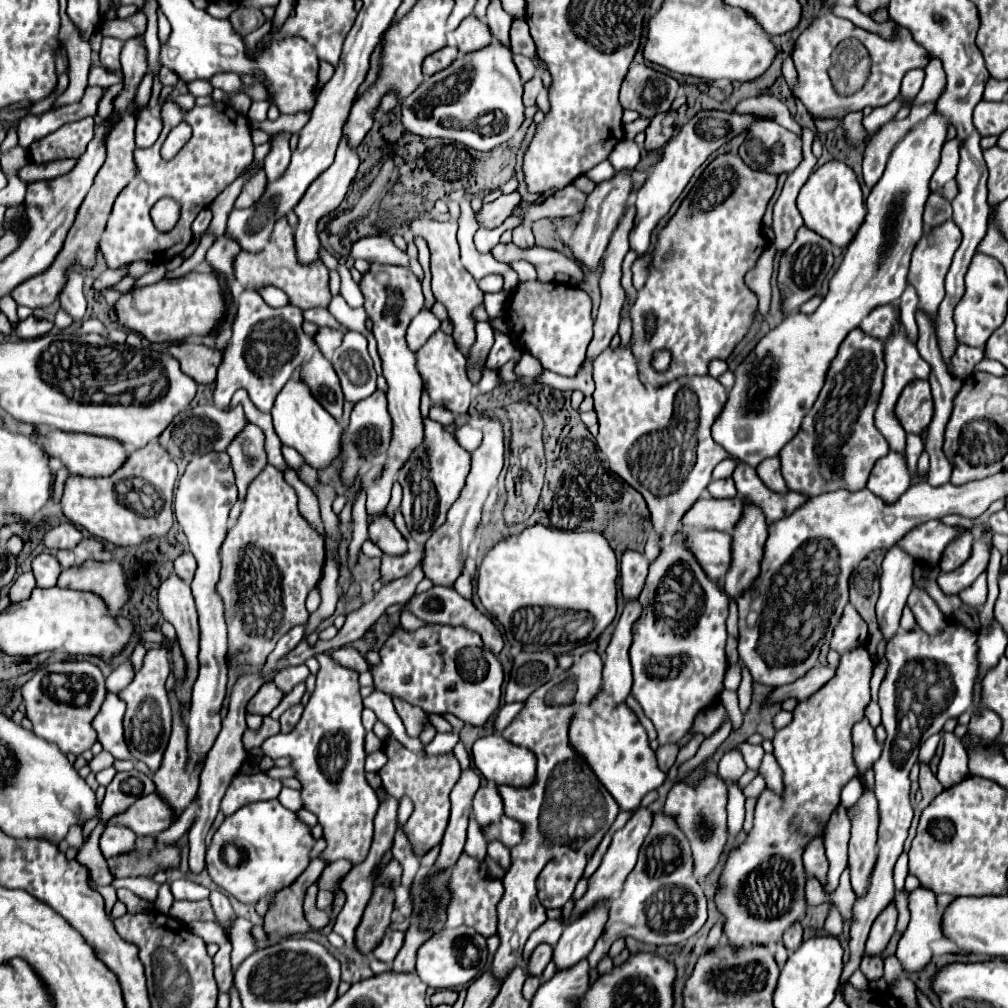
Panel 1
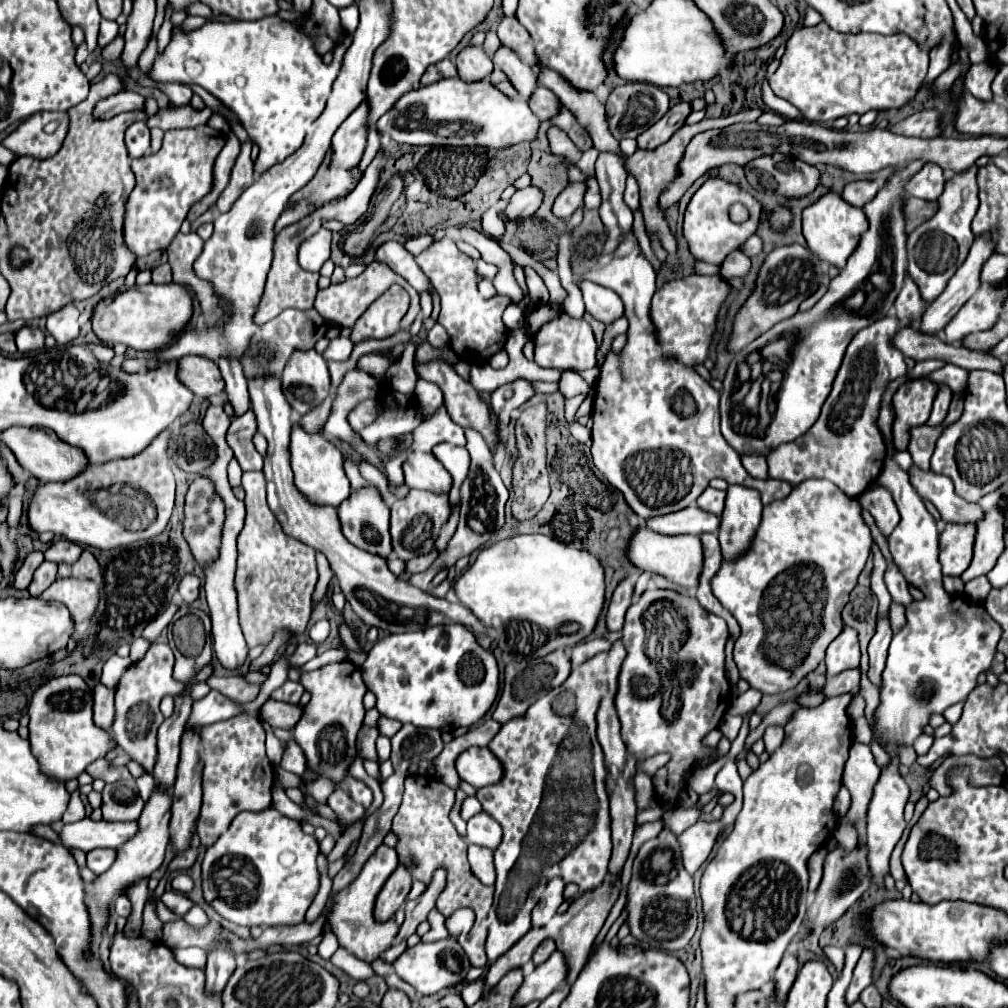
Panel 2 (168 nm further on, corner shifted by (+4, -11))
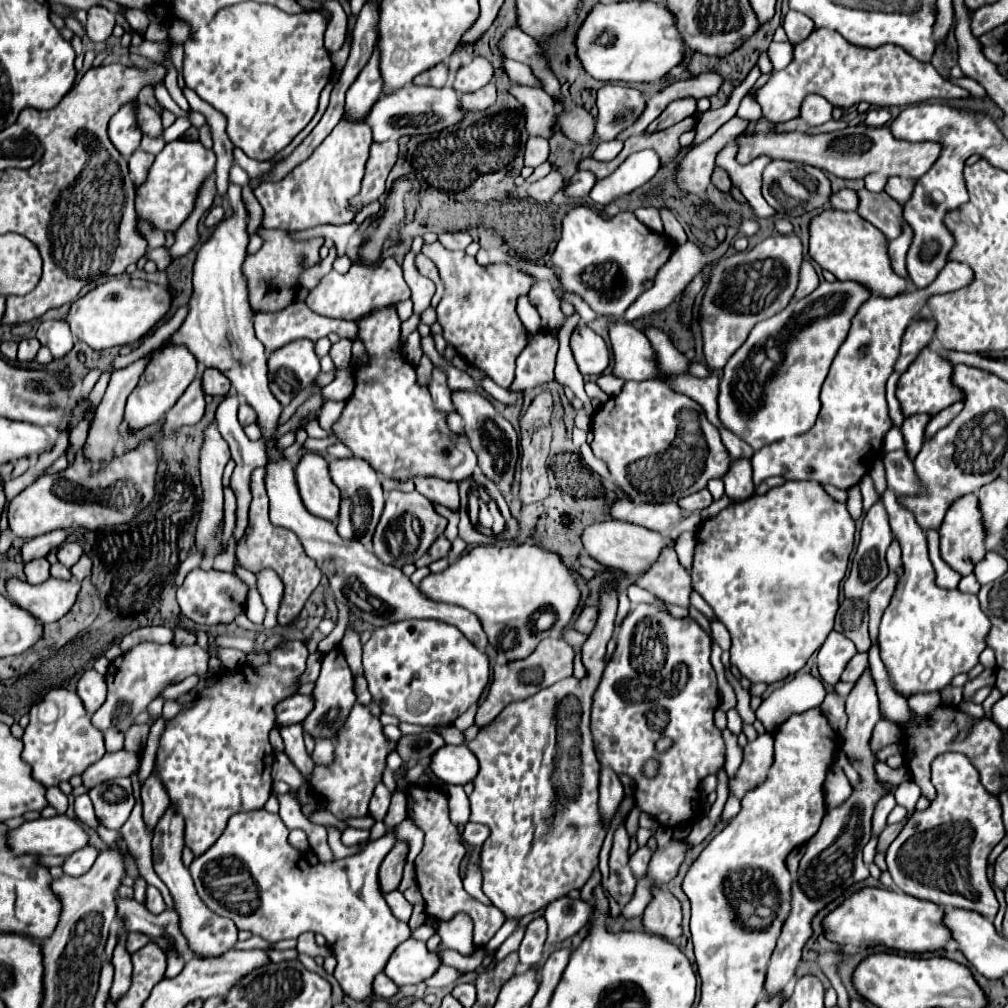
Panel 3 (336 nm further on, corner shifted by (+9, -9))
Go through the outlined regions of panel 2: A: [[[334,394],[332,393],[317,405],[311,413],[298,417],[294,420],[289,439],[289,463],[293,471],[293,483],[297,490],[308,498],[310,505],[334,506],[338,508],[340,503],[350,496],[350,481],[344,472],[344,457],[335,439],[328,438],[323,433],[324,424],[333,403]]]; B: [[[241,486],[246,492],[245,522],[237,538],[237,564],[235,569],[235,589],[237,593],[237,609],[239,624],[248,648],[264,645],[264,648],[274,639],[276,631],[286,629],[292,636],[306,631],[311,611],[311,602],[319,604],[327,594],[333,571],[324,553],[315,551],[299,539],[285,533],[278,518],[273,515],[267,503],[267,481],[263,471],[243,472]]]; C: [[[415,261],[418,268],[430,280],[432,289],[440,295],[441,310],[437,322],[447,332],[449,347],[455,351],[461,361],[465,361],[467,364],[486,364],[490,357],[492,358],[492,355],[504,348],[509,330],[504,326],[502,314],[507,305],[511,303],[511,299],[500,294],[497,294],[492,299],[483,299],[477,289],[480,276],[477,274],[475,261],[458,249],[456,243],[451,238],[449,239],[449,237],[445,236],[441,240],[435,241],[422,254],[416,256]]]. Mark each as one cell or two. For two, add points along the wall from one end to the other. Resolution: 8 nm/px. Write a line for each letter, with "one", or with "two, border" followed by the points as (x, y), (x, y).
A: two, border (296, 420), (309, 432), (318, 429), (322, 430)
B: two, border (317, 551), (315, 553), (315, 568), (318, 575), (311, 593), (311, 601)
C: one

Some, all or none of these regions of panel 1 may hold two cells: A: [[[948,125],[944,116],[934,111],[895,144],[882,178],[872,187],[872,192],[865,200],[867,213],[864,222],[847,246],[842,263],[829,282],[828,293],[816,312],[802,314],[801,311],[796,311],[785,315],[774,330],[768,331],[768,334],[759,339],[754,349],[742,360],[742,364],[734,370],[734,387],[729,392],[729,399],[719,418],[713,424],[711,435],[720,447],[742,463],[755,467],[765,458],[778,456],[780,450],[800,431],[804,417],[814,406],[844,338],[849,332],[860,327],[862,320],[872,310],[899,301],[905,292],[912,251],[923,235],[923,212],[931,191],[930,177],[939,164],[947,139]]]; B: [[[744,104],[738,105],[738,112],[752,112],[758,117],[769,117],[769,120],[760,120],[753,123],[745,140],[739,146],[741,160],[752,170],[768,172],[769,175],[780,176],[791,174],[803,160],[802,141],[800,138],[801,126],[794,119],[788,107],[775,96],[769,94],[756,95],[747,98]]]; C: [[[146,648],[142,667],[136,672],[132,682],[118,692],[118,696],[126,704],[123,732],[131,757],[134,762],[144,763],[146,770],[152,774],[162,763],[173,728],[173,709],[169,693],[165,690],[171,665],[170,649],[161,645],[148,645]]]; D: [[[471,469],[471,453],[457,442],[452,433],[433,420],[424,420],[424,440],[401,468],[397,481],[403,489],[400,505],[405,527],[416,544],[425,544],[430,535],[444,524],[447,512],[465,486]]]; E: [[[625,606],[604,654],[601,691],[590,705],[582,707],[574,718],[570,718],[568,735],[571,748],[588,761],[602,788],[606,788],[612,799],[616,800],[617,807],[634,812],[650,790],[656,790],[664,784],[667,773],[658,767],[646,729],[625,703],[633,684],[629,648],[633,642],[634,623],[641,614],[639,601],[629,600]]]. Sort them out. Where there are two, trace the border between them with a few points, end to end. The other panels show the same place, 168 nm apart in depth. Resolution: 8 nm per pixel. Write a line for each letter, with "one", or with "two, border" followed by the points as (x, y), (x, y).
A: one
B: two, border (770, 118), (780, 126), (798, 134)
C: one
D: one
E: two, border (601, 691), (604, 690), (618, 703), (624, 703)

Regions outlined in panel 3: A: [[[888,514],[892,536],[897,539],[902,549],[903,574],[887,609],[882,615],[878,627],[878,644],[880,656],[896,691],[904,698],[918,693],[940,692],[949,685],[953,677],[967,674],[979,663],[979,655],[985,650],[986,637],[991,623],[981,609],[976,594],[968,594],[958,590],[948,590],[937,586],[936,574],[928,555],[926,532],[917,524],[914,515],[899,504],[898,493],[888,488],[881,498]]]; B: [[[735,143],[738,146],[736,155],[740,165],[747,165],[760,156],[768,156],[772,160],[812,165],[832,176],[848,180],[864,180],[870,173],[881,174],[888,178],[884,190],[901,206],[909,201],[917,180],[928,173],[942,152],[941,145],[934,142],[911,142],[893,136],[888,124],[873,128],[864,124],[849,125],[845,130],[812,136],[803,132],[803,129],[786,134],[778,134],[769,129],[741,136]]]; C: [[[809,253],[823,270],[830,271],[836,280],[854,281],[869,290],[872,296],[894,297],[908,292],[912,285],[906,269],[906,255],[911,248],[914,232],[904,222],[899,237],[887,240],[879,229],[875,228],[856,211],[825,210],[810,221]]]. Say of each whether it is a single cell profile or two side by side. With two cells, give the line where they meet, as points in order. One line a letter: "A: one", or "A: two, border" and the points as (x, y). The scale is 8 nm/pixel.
A: one
B: two, border (888, 178), (896, 175), (916, 180)
C: two, border (890, 241), (887, 244), (887, 252), (891, 267), (895, 272), (907, 278)

